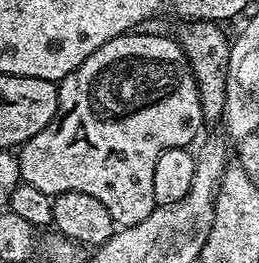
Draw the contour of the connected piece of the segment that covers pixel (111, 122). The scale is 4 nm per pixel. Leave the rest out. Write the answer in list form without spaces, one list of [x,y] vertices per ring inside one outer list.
[[[143,30],[118,36],[93,50],[77,70],[58,81],[57,87],[59,109],[53,122],[18,149],[22,183],[37,186],[41,194],[52,198],[66,192],[89,194],[109,210],[119,228],[145,222],[157,207],[153,194],[153,169],[157,166],[157,158],[161,158],[164,150],[194,145],[200,139],[199,131],[205,127],[199,87],[178,39],[146,36]]]

